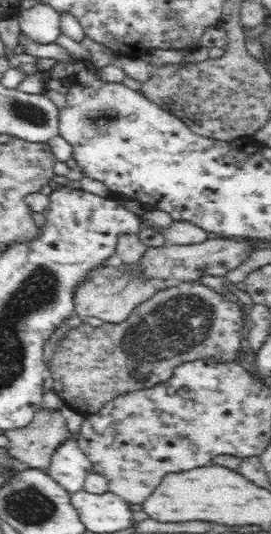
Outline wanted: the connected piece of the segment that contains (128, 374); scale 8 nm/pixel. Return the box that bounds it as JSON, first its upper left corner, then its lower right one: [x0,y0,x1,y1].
[49,280,244,416]

